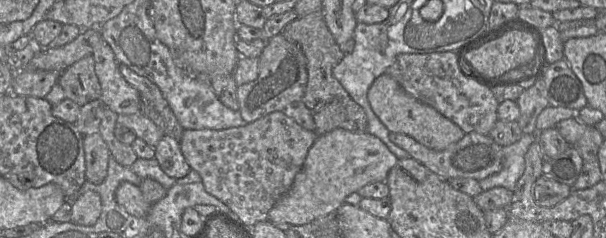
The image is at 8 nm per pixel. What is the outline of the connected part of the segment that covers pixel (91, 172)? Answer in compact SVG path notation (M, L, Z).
M100 132L83 137L86 179L93 184L102 183L108 171L110 150Z

